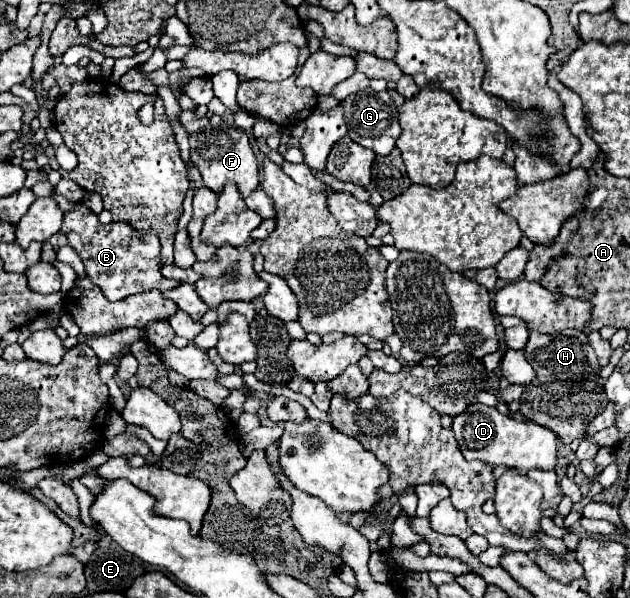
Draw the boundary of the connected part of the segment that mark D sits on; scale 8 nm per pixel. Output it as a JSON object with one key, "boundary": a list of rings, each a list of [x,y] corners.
{"boundary":[[[475,402],[465,414],[453,418],[453,432],[469,462],[479,460],[489,466],[517,468],[521,474],[527,474],[529,470],[555,470],[559,438],[535,422],[515,422],[513,418],[503,416],[497,408]]]}

